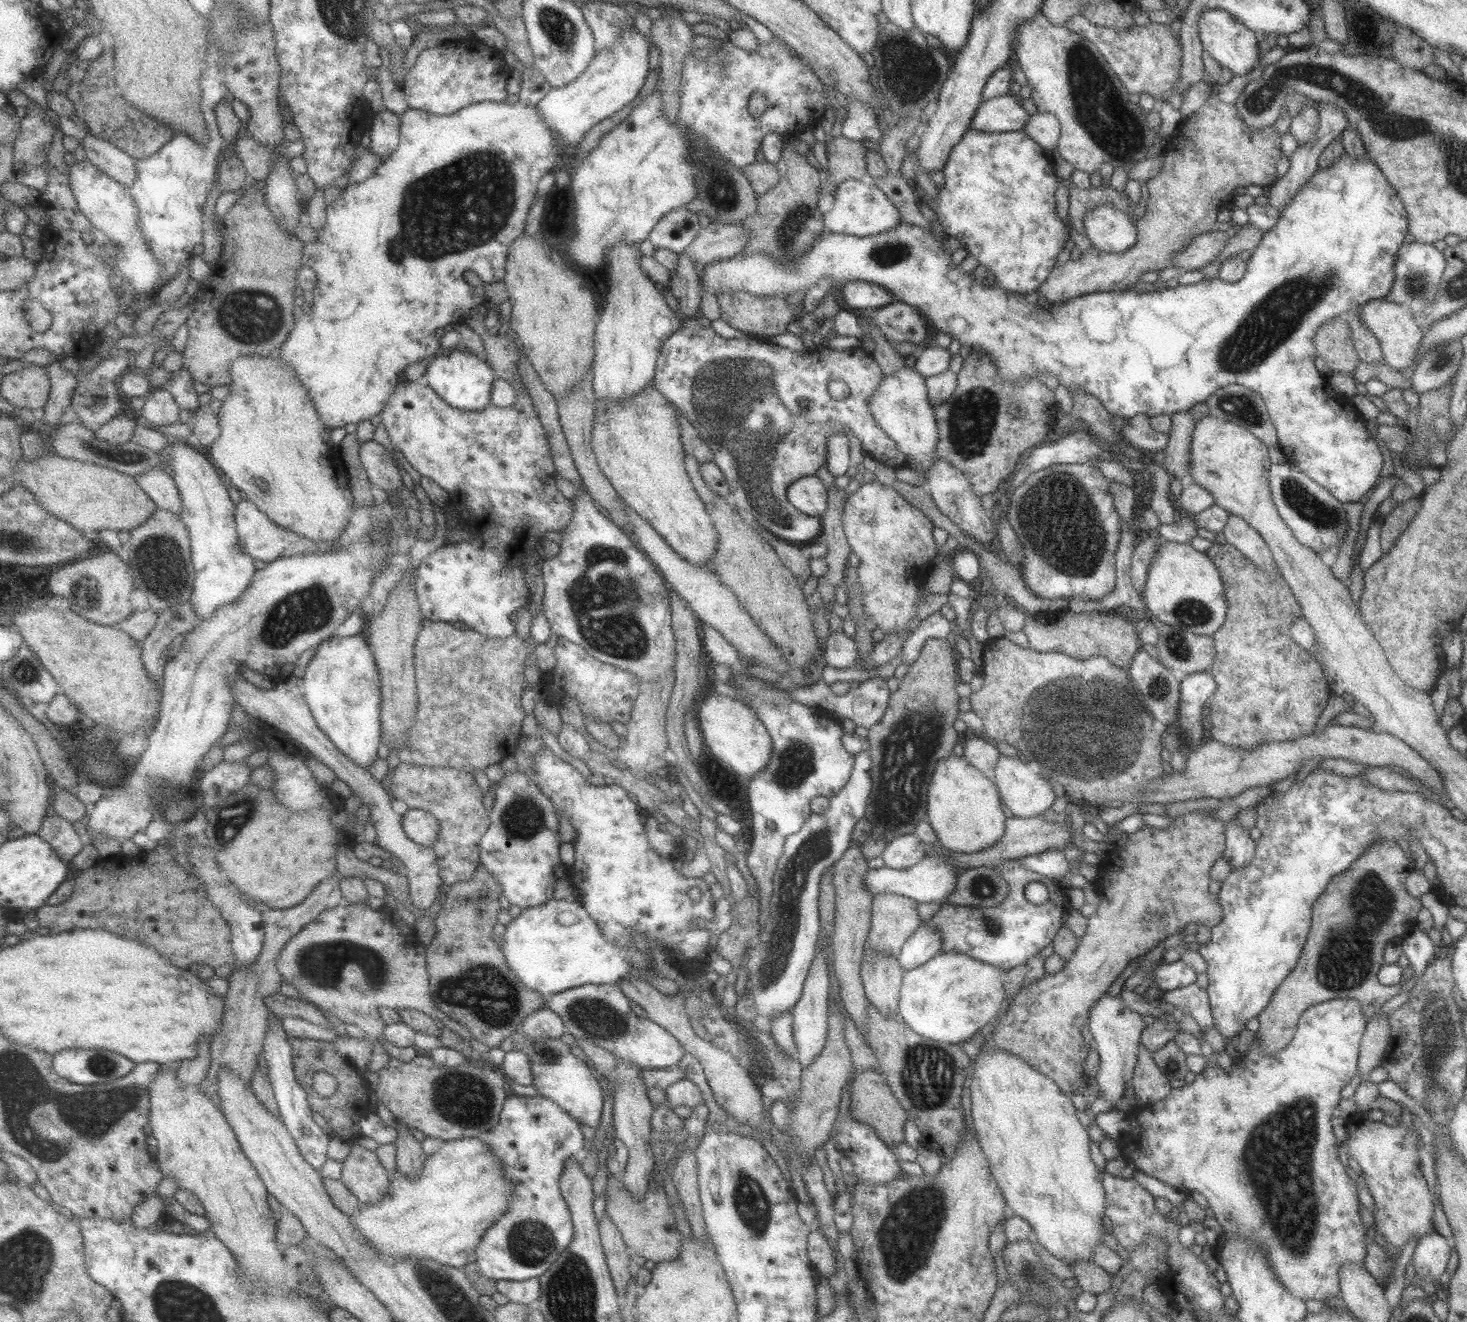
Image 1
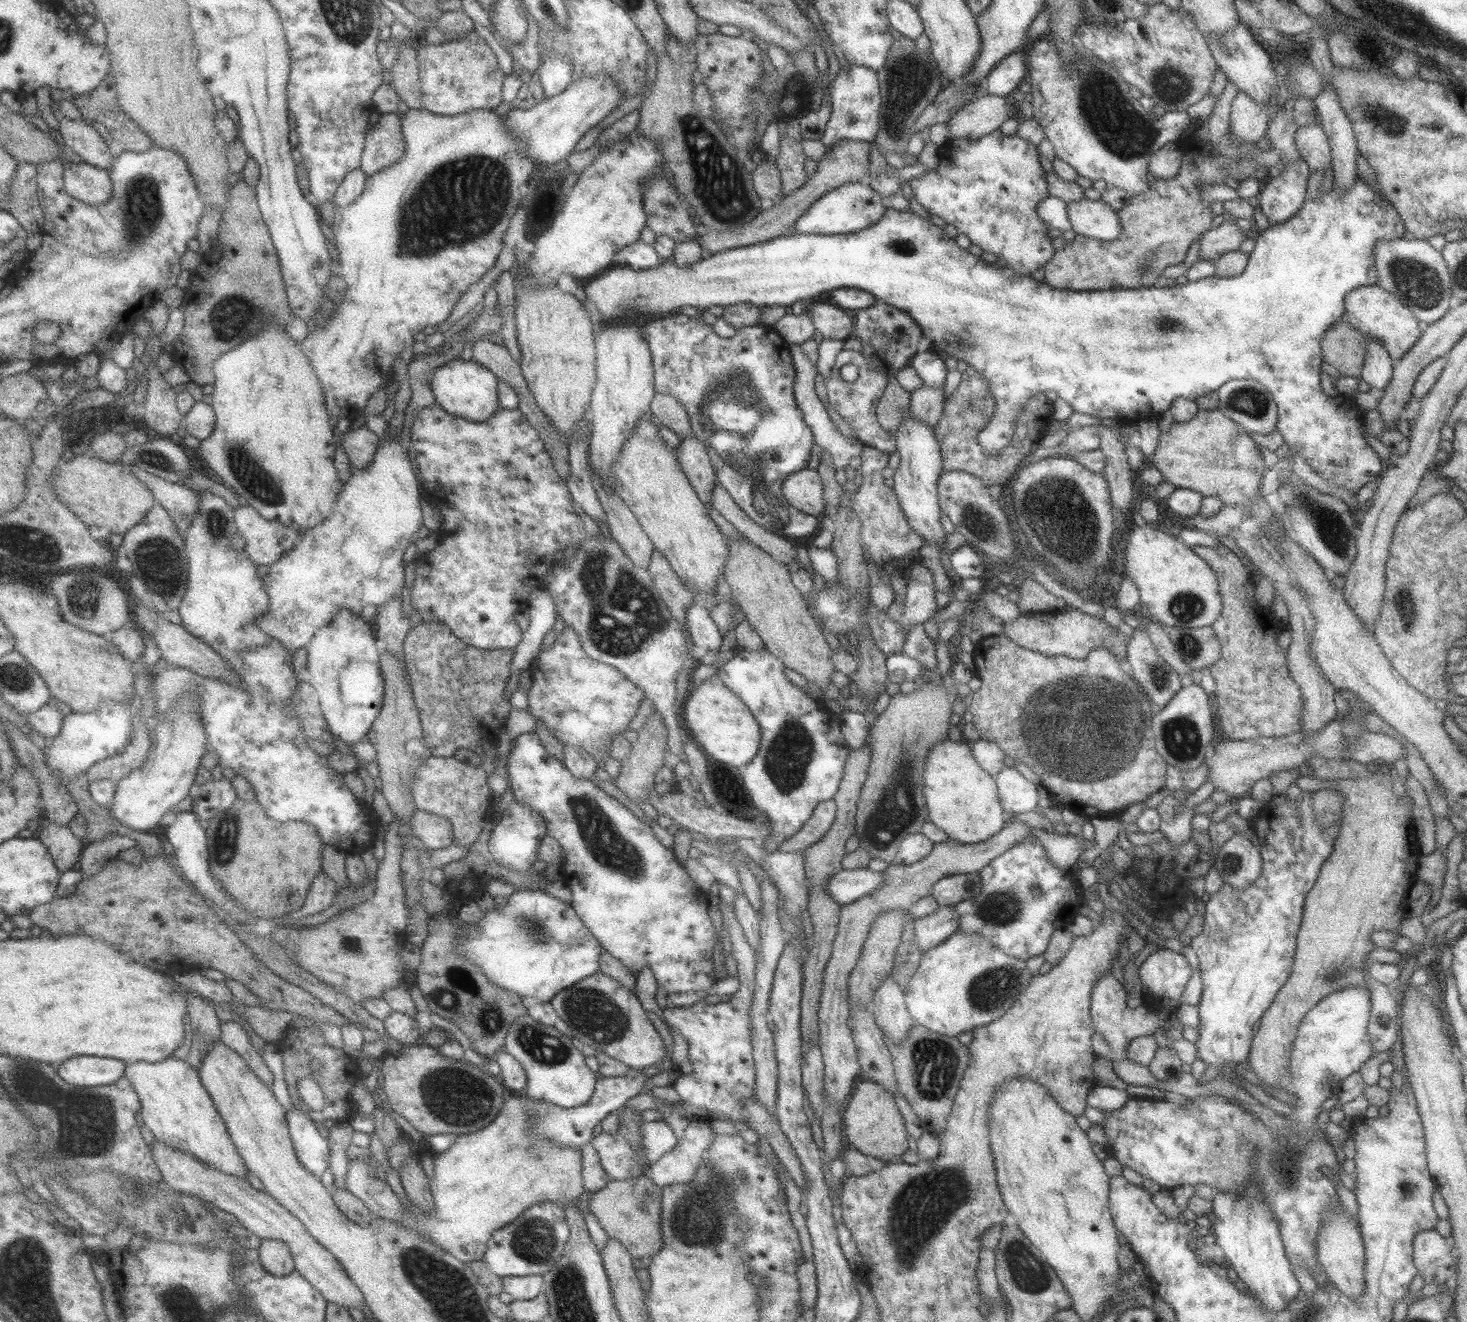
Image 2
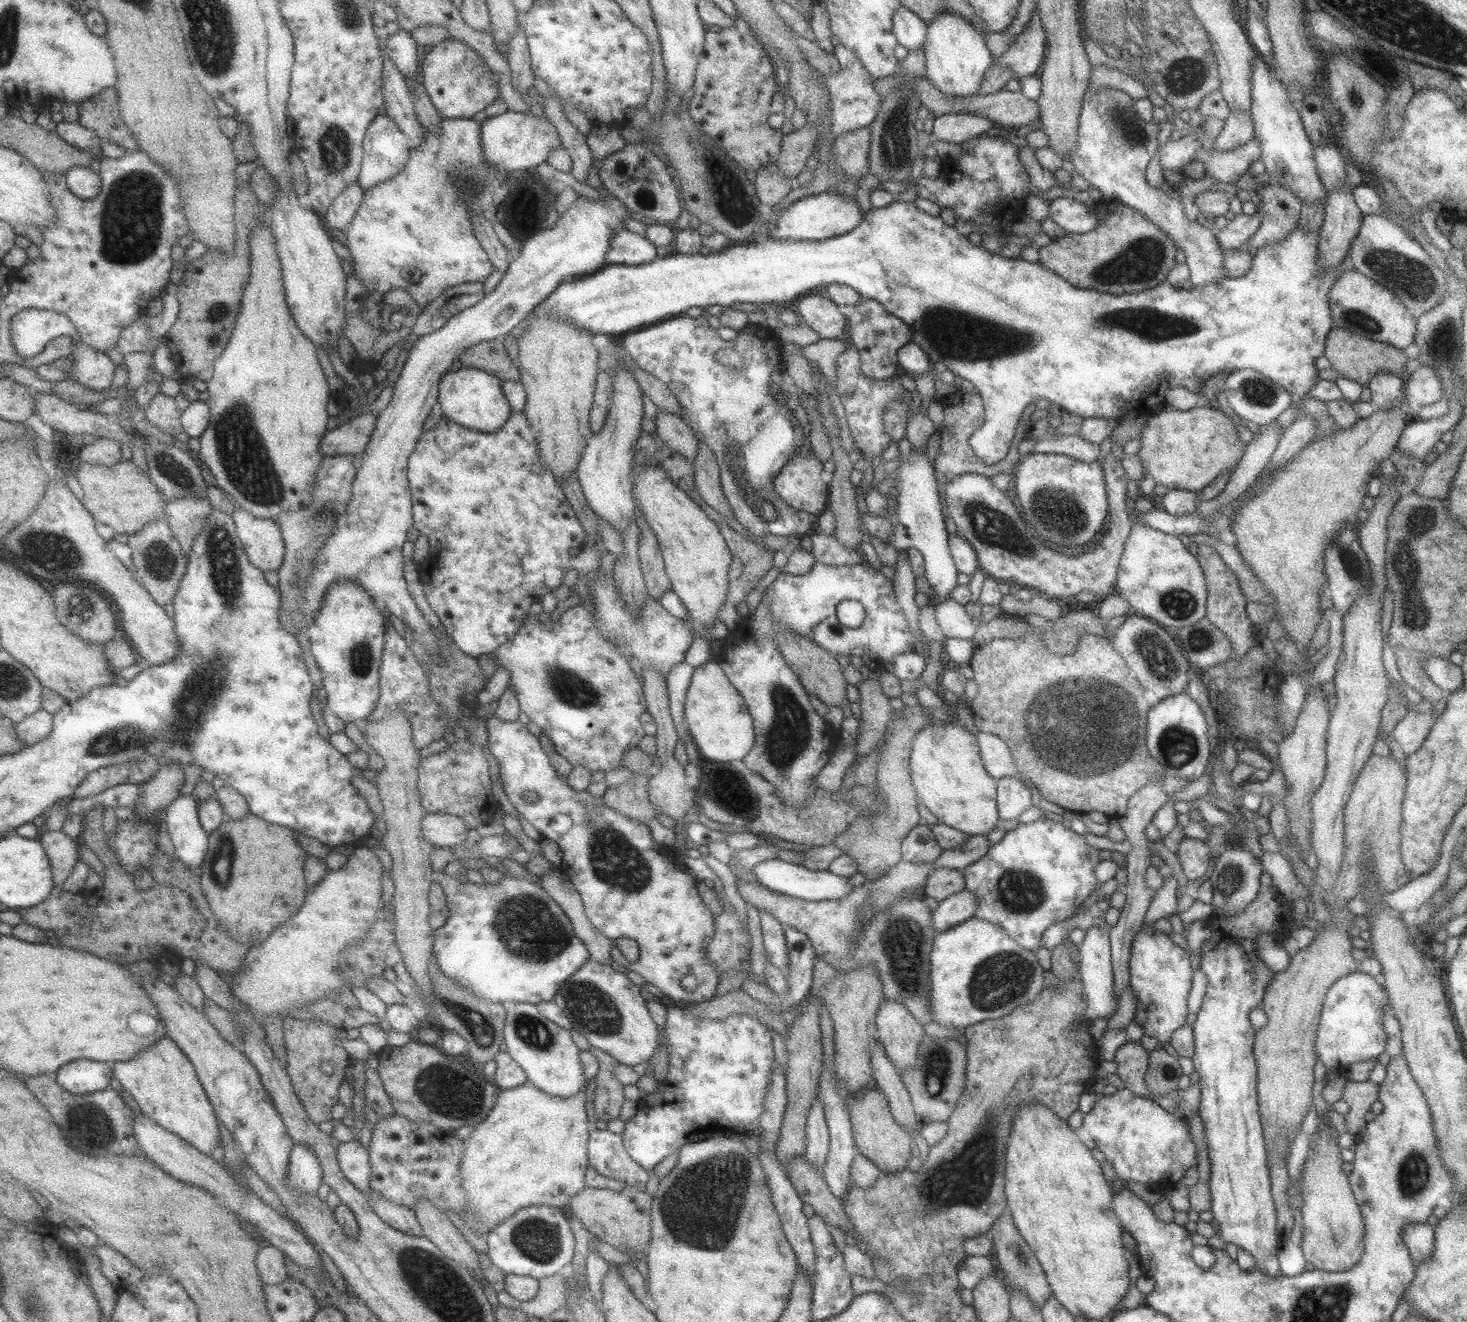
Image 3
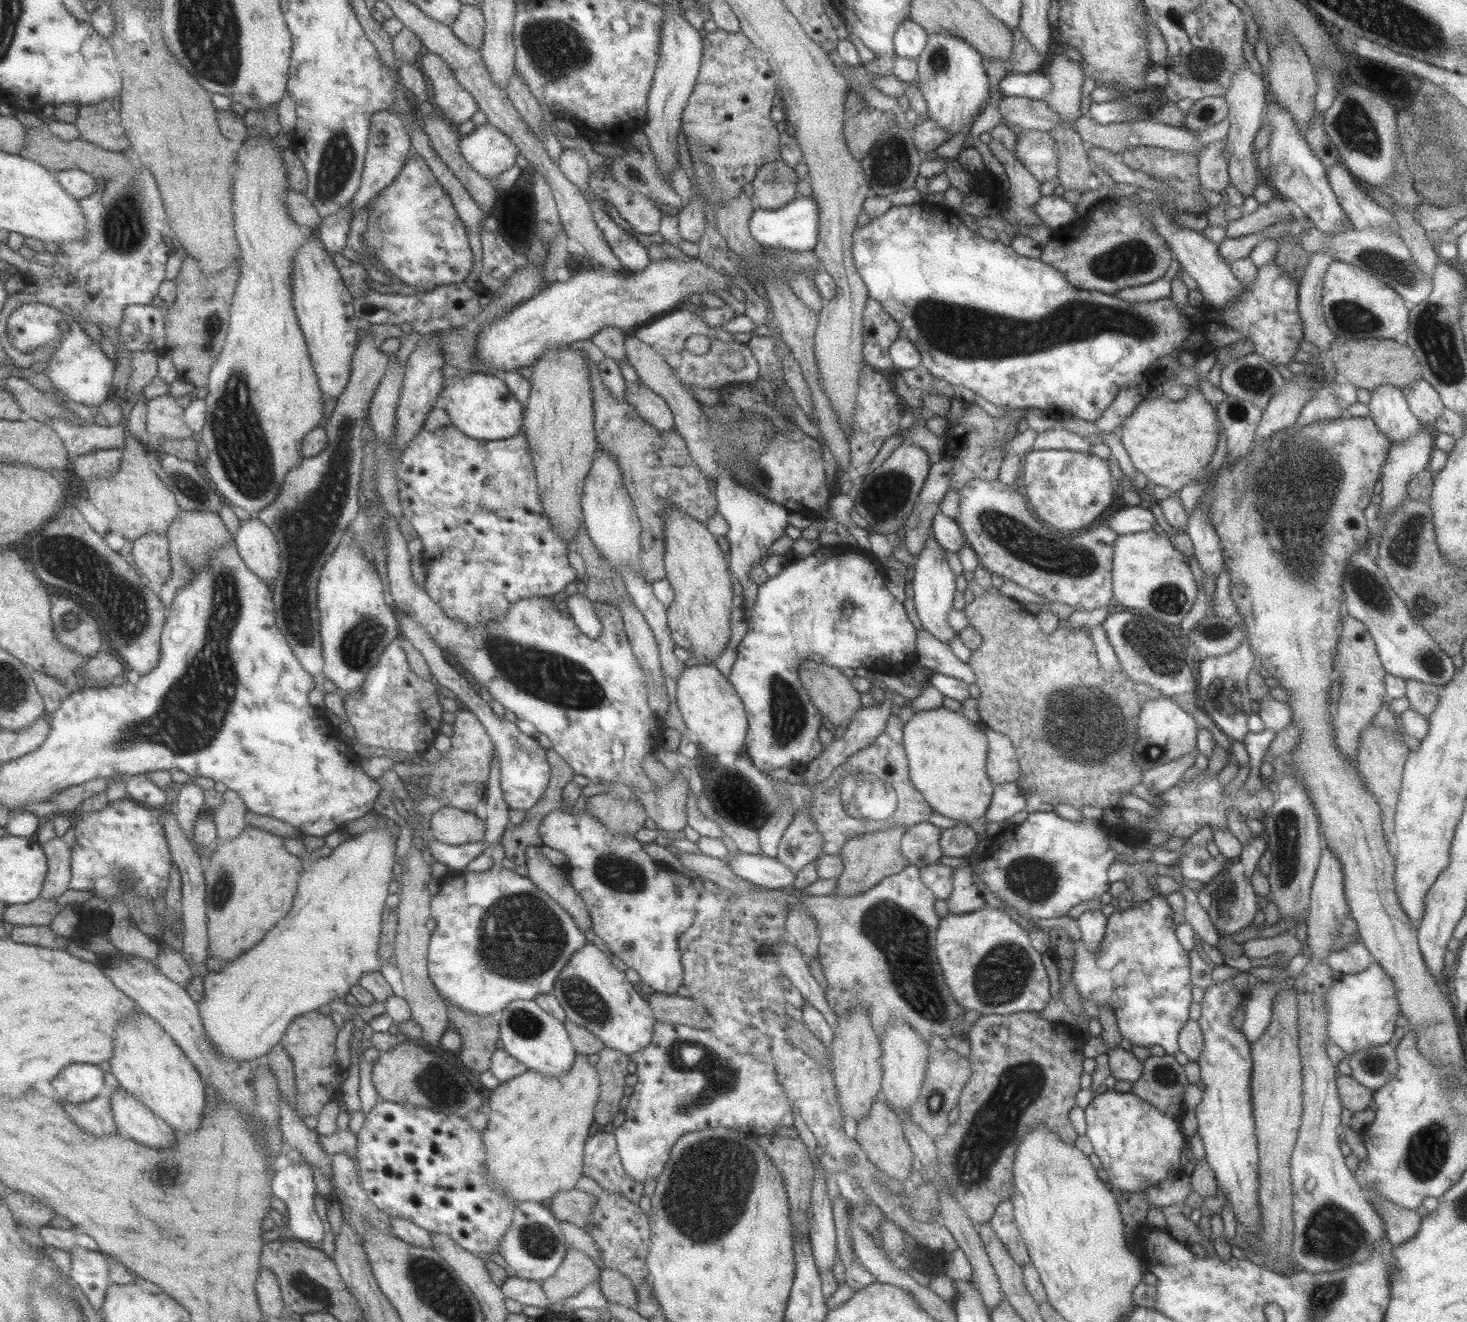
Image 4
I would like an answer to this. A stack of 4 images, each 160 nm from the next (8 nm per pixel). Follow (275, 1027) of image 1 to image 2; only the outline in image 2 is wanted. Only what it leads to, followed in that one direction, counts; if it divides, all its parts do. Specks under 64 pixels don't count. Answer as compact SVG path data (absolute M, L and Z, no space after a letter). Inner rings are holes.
M291 1106L286 1112L299 1160L313 1175L322 1175L330 1169L329 1140L317 1132L317 1124L303 1110Z

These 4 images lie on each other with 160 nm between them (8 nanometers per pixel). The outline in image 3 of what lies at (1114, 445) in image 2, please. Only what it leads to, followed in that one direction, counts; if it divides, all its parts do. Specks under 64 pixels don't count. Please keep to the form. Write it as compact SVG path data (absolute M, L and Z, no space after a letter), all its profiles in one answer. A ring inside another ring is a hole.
M1109 452L1099 464L1104 474L1110 525L1107 534L1095 541L1095 545L1083 550L1070 552L1047 546L1031 532L1029 524L1013 505L1012 497L1004 490L997 489L990 479L980 474L965 473L949 479L943 486L945 510L956 524L957 534L972 546L978 566L987 576L999 582L1026 587L1031 592L1053 599L1067 598L1077 592L1091 592L1094 606L1109 595L1111 586L1116 582L1123 543L1135 523L1127 516L1125 484L1128 478L1119 459Z

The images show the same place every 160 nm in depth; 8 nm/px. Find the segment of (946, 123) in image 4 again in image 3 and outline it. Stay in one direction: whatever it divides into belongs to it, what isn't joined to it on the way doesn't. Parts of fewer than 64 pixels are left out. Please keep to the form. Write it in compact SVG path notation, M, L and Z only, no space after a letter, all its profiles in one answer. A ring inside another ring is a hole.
M940 12L926 25L926 39L922 44L924 52L924 77L949 97L973 95L979 90L983 73L993 62L985 44L985 37L970 22L954 12Z

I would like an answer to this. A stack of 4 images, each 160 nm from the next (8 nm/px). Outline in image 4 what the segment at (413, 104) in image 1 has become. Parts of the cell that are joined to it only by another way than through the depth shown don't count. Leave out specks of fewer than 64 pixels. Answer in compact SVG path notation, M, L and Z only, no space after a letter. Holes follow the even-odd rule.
M427 52L421 57L422 70L430 83L432 103L452 125L472 118L478 110L475 99L459 86L447 61L437 53Z

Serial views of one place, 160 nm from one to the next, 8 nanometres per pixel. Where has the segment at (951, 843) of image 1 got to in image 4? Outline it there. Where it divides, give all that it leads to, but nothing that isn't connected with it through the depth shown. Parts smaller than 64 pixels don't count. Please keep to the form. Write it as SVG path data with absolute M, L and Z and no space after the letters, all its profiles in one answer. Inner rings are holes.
M944 707L918 711L902 725L902 745L910 782L933 811L966 824L983 818L993 783L986 774L987 737L974 722Z

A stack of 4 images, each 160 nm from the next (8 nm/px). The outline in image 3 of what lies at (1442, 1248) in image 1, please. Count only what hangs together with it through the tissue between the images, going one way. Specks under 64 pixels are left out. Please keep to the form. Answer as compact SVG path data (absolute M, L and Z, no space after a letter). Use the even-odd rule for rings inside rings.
M1409 1223L1402 1228L1403 1245L1414 1264L1427 1261L1433 1252L1433 1226L1425 1223Z

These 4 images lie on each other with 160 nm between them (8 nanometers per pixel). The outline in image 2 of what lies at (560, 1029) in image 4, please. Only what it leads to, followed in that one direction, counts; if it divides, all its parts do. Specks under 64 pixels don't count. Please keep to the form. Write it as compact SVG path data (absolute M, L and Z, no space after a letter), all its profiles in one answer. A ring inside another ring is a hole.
M525 1012L513 1019L503 1048L523 1067L528 1097L542 1099L562 1108L587 1104L597 1079L595 1073L583 1062L584 1056L573 1046L571 1036L532 1019Z

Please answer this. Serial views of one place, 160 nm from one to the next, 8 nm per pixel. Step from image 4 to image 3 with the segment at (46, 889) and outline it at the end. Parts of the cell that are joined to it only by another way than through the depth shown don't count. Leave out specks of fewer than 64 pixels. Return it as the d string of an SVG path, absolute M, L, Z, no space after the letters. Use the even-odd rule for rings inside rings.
M45 830L39 839L50 856L56 886L63 887L80 861L77 837L67 836L61 830L55 832Z

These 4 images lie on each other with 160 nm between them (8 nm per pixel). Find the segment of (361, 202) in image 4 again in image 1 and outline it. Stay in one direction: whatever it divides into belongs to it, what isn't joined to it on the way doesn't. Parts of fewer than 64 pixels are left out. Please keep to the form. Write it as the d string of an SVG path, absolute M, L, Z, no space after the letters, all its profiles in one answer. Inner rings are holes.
M387 108L377 113L369 134L371 136L370 149L373 150L373 153L383 159L389 158L399 149L401 143L401 116Z

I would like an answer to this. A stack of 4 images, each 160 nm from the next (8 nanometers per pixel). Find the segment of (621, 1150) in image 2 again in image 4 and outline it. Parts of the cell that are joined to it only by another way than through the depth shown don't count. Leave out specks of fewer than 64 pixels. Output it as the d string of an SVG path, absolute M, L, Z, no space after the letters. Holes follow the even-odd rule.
M596 1132L586 1139L582 1161L582 1176L593 1179L609 1194L618 1194L633 1203L642 1197L644 1184L625 1175L610 1132Z

